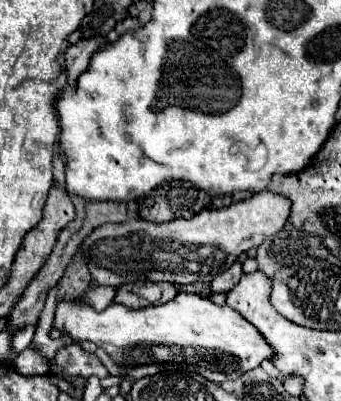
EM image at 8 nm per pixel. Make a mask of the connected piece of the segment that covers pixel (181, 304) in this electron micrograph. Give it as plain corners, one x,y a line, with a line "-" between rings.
177,293
177,297
173,297
169,303
149,305
143,309
127,309
125,305
111,303
101,313
97,313
83,299
63,299
57,303
53,329
57,329
61,335
69,335
73,341
97,343
97,347
103,347
111,359
133,379
155,375
173,367
199,373
213,383
223,383
227,379
241,377
245,371
255,369
263,359
271,359
273,355
261,333
257,333
257,329
253,329
253,325
249,325
249,321
245,321
245,317
241,317
235,309
229,305
215,305
209,297
195,293

